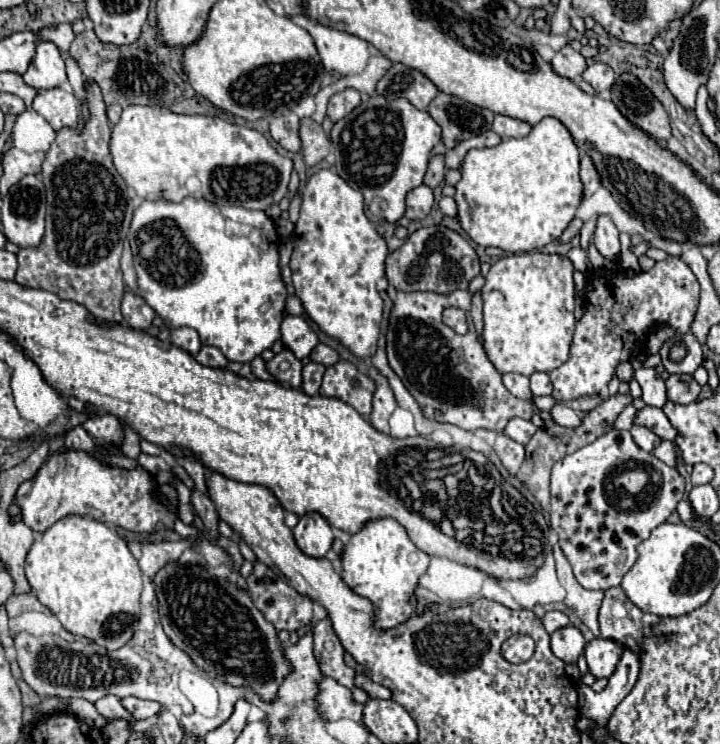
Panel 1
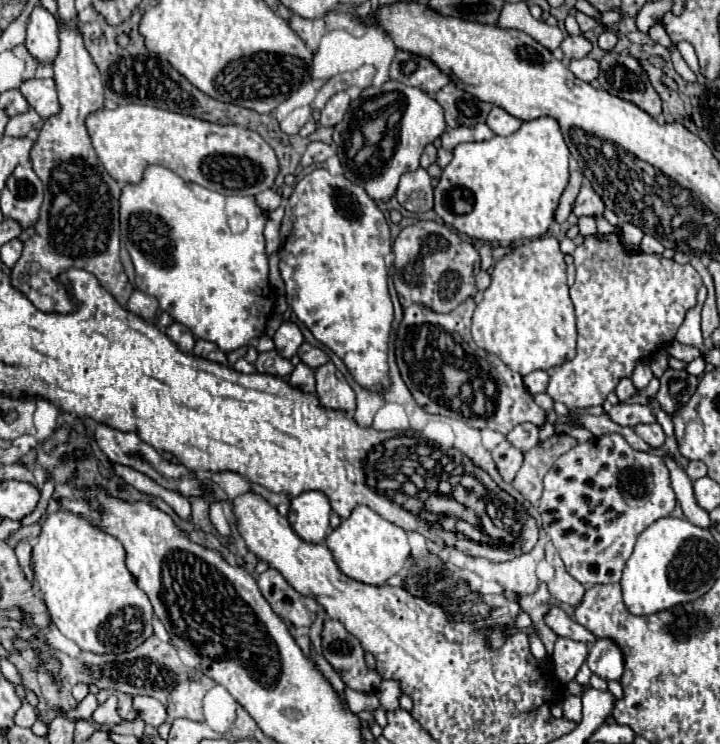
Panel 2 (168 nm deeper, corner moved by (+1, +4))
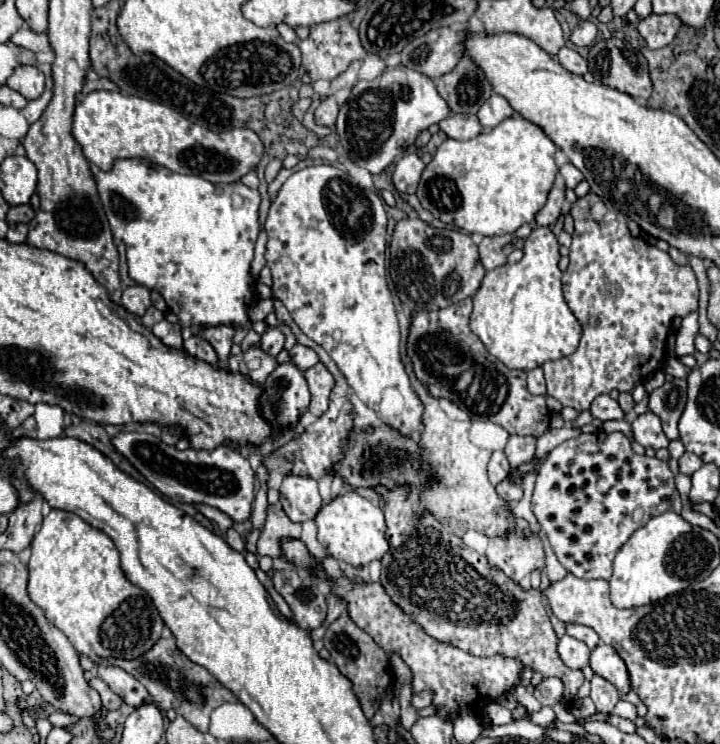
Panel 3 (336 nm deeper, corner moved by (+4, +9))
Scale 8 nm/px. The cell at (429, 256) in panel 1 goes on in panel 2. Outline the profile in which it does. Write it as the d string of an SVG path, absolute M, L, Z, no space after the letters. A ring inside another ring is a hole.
M418 220L412 226L402 228L392 244L394 252L394 288L410 302L428 306L434 312L450 312L462 300L476 294L474 276L480 270L478 250L460 238L458 232L444 224Z

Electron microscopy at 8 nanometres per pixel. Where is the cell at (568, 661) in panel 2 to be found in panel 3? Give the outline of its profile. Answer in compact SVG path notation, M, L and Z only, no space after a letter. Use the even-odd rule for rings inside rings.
M563 635L559 639L559 657L563 659L563 663L571 669L583 669L585 665L589 665L589 647L579 641L579 639L573 639L569 635Z

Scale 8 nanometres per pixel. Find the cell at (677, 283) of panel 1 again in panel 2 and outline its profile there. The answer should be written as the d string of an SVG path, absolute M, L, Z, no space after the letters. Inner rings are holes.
M616 234L606 236L604 242L586 236L584 244L578 246L572 256L576 266L576 282L570 288L570 298L578 320L578 352L574 360L548 370L550 384L546 390L552 400L566 404L568 410L604 404L606 396L614 392L620 378L632 376L632 370L640 358L650 360L660 346L672 342L686 312L696 306L696 294L702 286L700 274L690 264L666 260L660 254L624 252Z

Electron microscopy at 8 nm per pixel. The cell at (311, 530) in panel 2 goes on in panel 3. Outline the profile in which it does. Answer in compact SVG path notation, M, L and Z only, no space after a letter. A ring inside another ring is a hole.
M285 475L283 485L279 489L281 505L291 521L313 519L321 509L321 495L317 489L317 481L305 475Z

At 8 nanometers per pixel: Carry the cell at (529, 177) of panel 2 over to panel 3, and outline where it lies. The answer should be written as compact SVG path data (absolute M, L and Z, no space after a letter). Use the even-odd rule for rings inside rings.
M515 115L473 139L467 141L445 139L437 147L431 163L425 165L415 195L419 197L423 209L427 209L435 219L451 223L467 233L481 233L481 235L515 233L523 223L533 223L537 211L547 201L547 193L559 171L553 159L555 149L557 149L555 143L543 133L541 127Z

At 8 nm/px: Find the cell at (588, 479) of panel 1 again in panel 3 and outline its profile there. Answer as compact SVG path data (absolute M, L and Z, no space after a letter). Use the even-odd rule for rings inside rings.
M581 433L555 447L541 463L531 509L545 531L559 563L581 579L609 579L611 563L621 545L651 517L665 513L673 503L675 481L669 465L657 457L637 455L623 433Z

